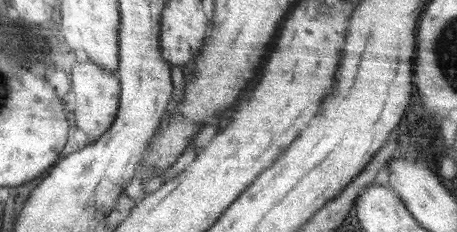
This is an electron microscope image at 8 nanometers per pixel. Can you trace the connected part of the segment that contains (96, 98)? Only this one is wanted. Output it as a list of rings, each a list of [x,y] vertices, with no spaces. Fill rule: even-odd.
[[[82,55],[78,59],[78,63],[74,63],[74,87],[72,87],[72,93],[76,95],[74,115],[78,121],[78,127],[90,135],[92,143],[98,141],[100,137],[104,137],[112,129],[112,125],[116,125],[116,121],[120,117],[122,91],[124,91],[122,81],[118,81],[114,71],[106,69],[104,65],[90,61]]]

